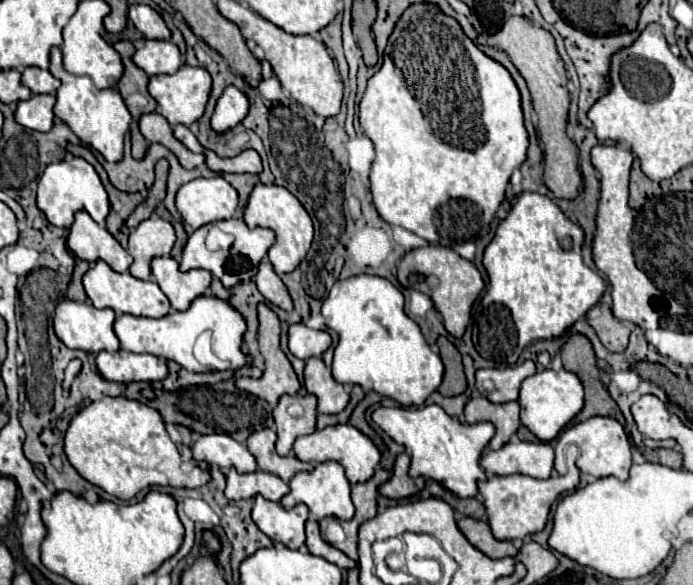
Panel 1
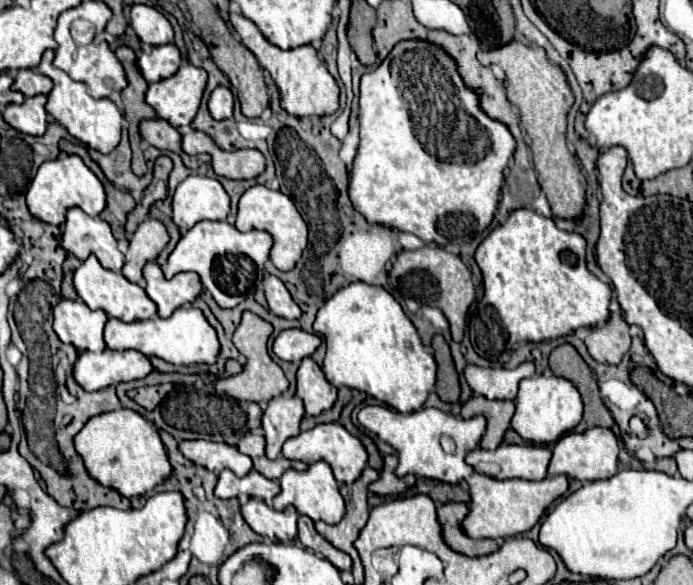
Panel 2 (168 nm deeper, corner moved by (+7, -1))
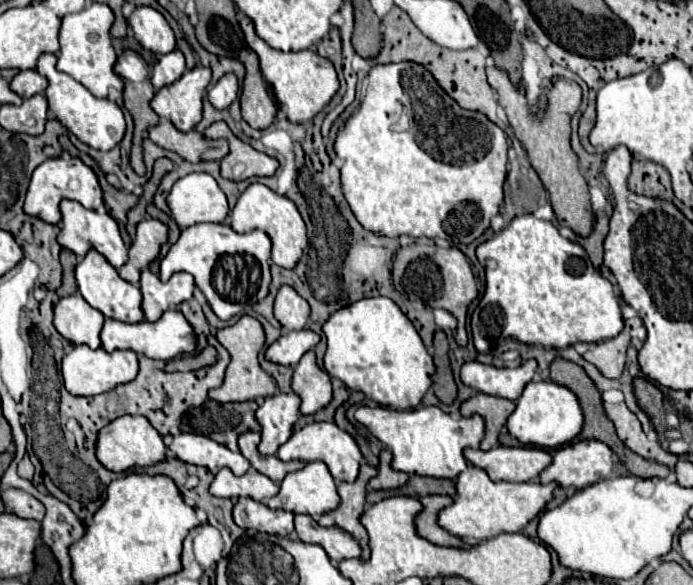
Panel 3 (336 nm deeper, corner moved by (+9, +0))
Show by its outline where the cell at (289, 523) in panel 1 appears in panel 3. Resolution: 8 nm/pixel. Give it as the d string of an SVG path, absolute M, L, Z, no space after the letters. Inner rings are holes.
M238 498L234 504L234 522L240 528L252 528L256 532L290 536L294 532L294 514L286 510L272 510L252 498Z

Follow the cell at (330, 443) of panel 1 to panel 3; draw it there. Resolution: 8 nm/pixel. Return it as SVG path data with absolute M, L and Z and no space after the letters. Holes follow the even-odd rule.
M312 422L312 424L304 426L302 430L294 432L290 436L290 440L280 446L278 458L284 462L288 462L288 460L302 460L302 462L320 460L328 466L334 480L354 482L358 476L358 466L360 466L362 454L360 454L358 444L354 442L354 438L348 432L340 430L334 422Z

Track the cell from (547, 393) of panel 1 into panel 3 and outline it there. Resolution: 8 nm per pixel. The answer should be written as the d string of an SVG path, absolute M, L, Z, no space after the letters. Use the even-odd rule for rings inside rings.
M550 380L528 382L522 396L516 402L516 410L508 418L506 428L524 446L540 446L540 448L556 450L572 442L580 434L582 408L580 408L578 398L566 386L554 384Z

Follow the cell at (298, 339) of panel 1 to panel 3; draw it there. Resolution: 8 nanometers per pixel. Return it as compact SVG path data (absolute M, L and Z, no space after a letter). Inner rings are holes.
M304 328L298 332L296 330L286 332L266 348L266 360L282 366L296 366L302 354L312 350L318 342L320 342L320 336L310 328Z

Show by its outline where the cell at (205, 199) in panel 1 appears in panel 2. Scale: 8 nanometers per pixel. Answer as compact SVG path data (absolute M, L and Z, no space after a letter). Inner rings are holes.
M190 175L174 193L172 219L184 235L202 219L226 219L230 213L230 197L218 179Z

